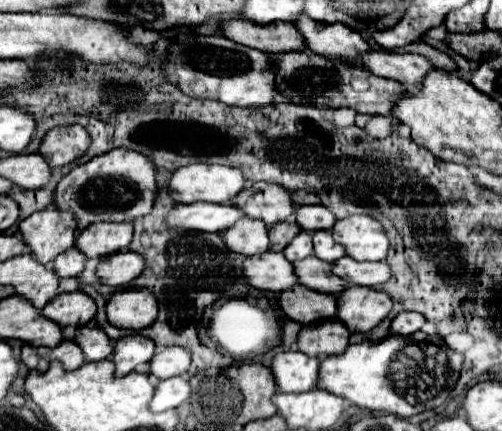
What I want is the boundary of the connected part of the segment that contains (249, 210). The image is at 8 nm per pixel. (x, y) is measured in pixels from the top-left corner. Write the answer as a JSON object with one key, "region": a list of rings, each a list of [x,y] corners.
{"region":[[[270,182],[248,184],[232,200],[232,204],[240,208],[246,216],[258,218],[268,226],[292,220],[294,216],[294,202],[292,202],[290,190],[282,188],[280,184],[270,184]]]}

